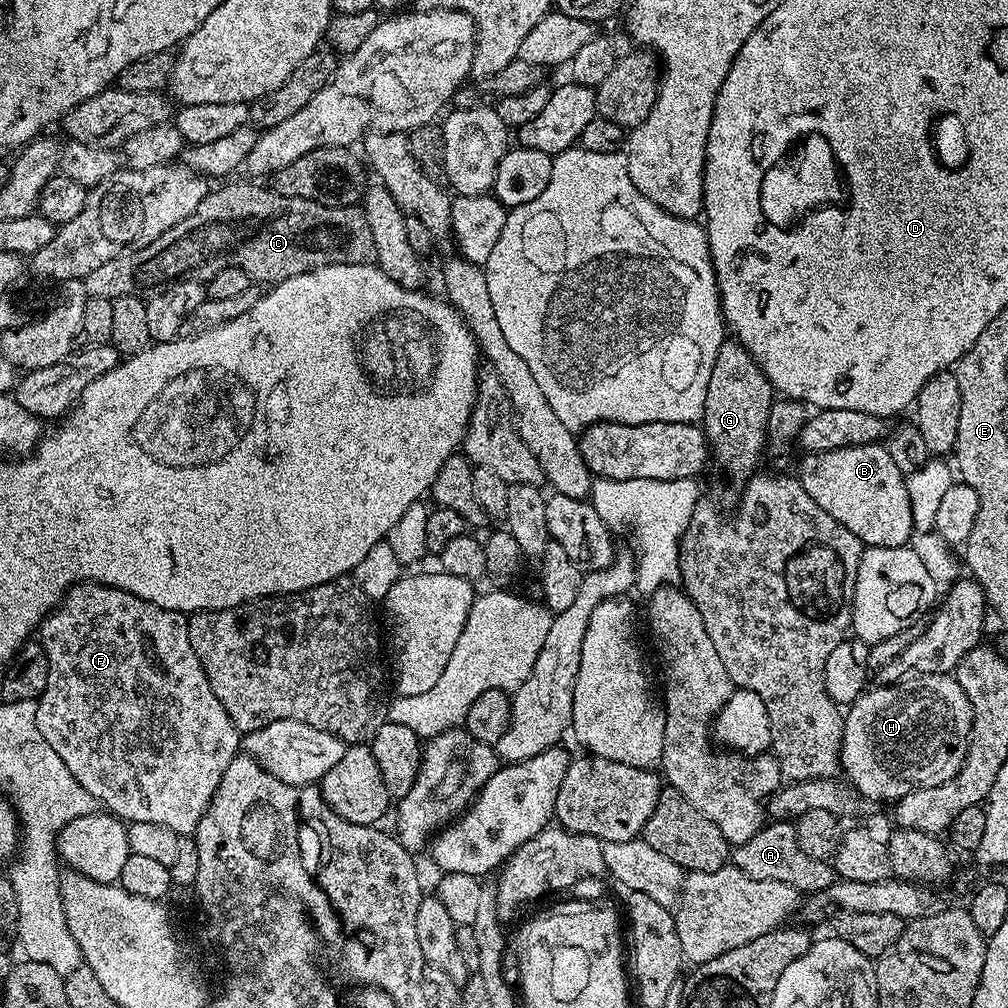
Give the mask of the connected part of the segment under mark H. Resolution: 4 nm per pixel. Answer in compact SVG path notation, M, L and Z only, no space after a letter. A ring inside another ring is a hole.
M943 672L916 674L903 682L880 686L877 692L865 690L851 704L852 709L847 709L844 717L840 766L843 775L848 775L847 783L865 800L895 802L916 788L942 786L950 782L950 778L954 778L964 765L972 734L972 713L963 690L951 675Z

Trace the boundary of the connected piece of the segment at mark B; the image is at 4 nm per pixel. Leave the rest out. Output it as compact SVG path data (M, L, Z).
M883 443L813 452L803 458L798 479L806 494L864 545L900 550L914 536L906 476L894 466L894 458Z

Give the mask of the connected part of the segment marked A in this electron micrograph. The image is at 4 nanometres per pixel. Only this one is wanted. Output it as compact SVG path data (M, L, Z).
M772 822L760 828L754 838L731 849L730 860L735 868L742 870L742 874L750 874L750 878L786 882L786 886L795 888L800 894L824 892L838 879L837 872L829 861L810 858L810 854L806 854L806 850L798 846L796 829L788 822Z

